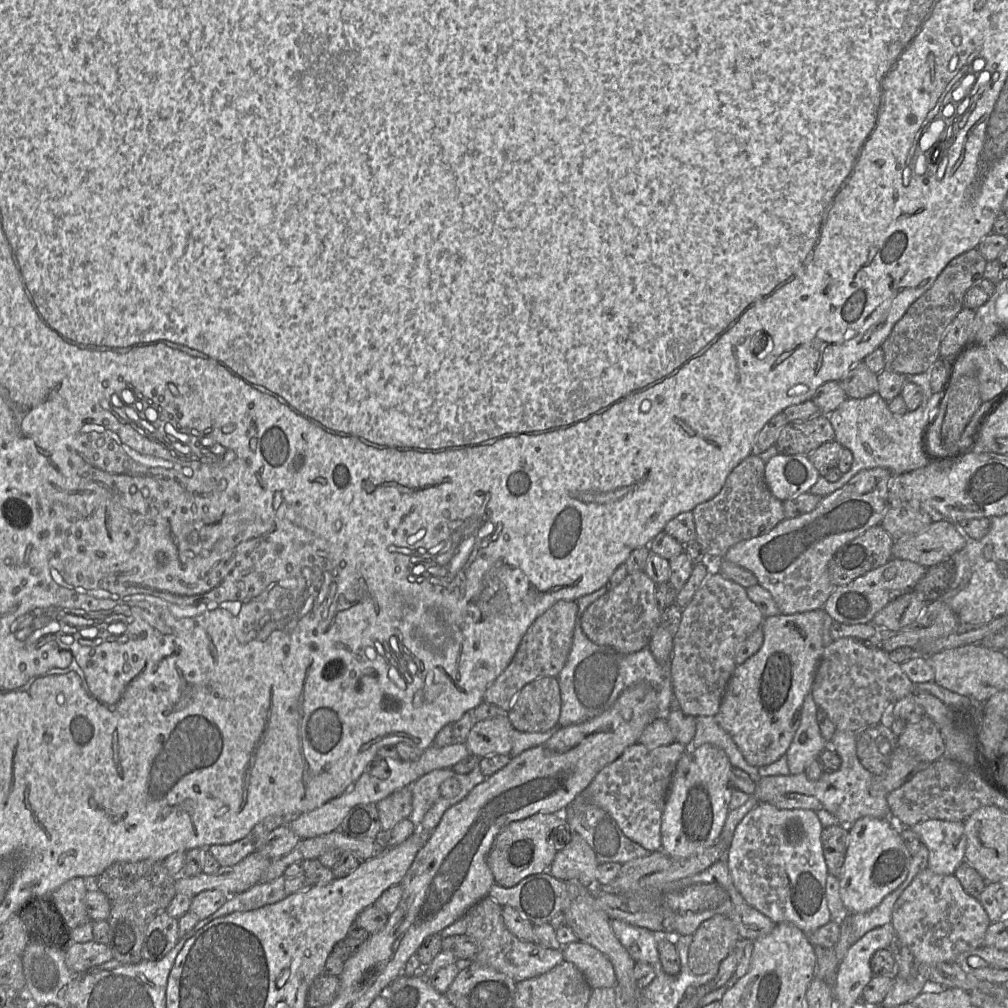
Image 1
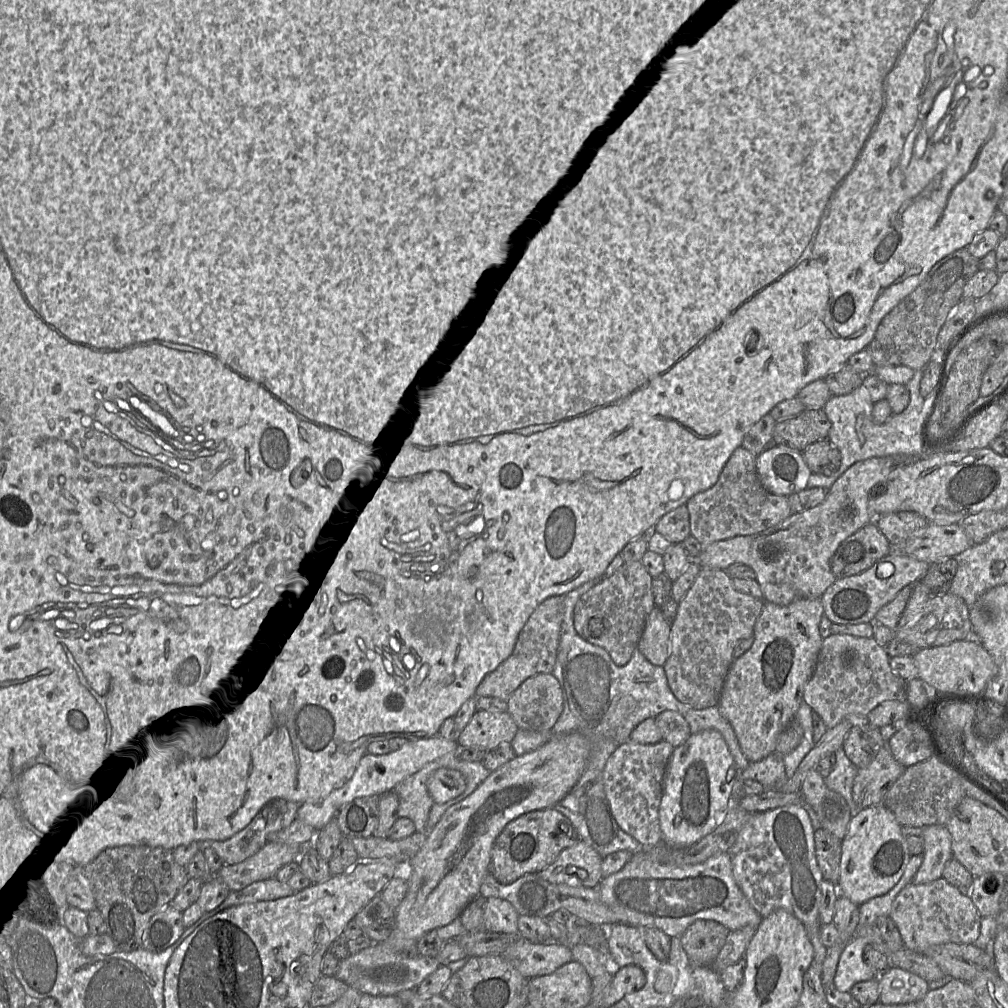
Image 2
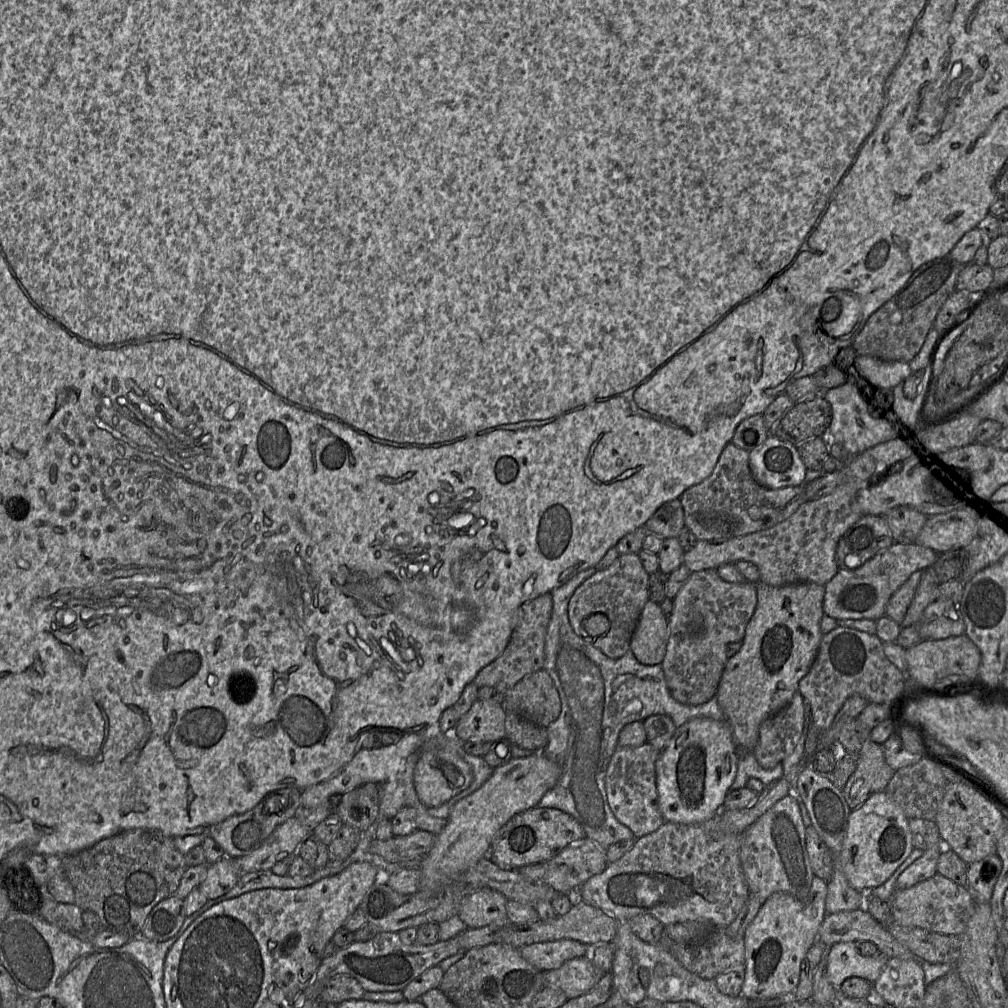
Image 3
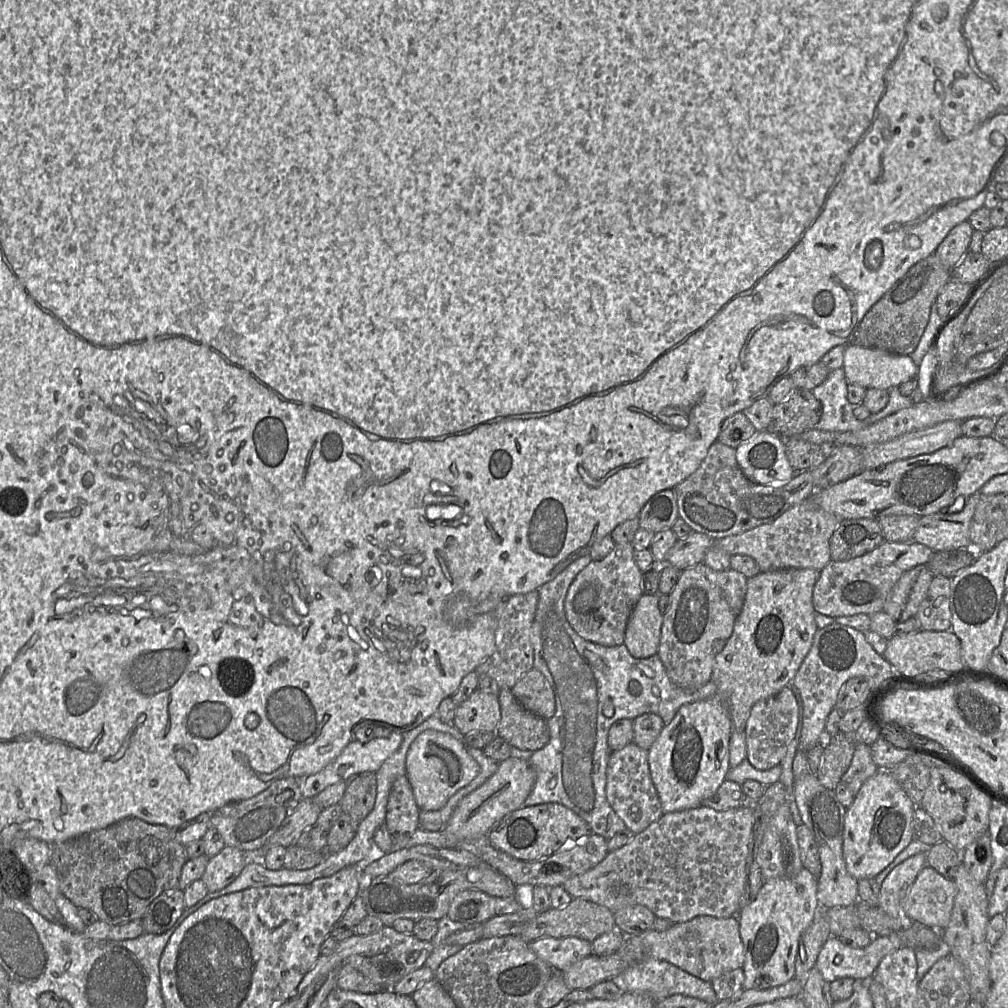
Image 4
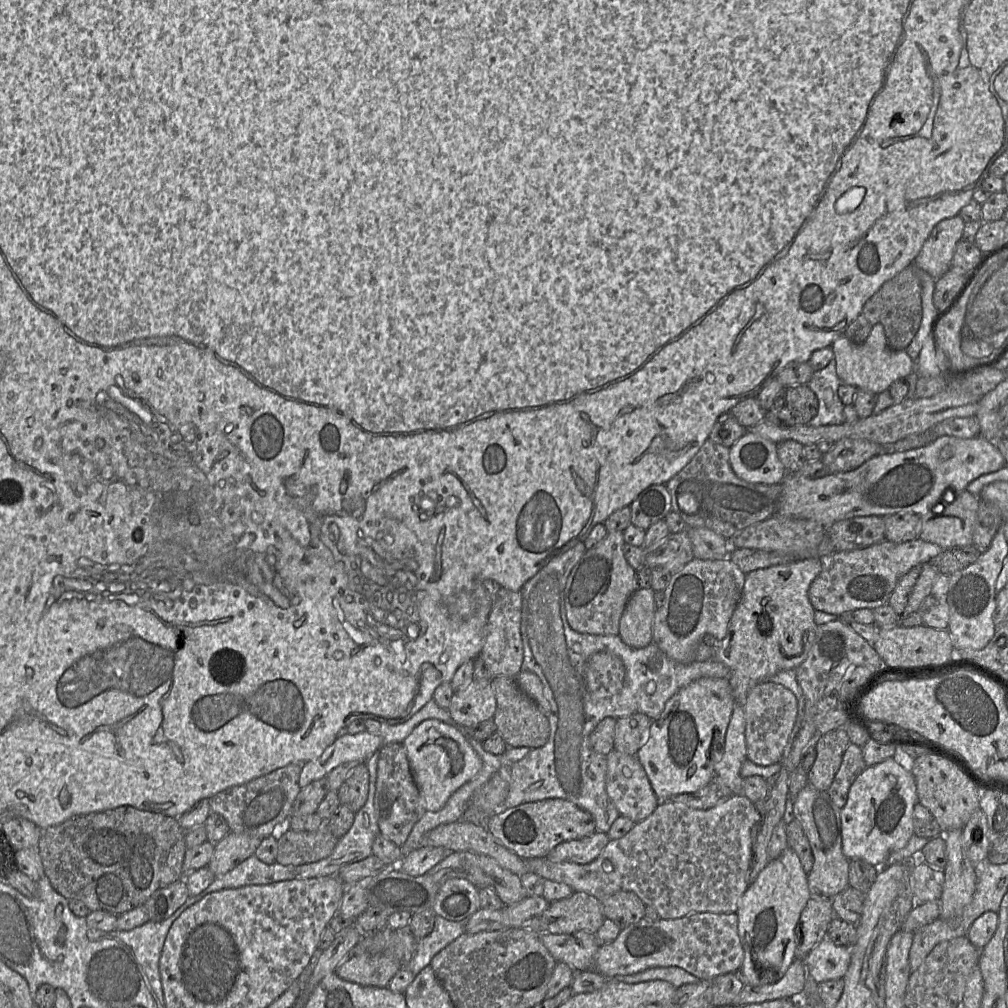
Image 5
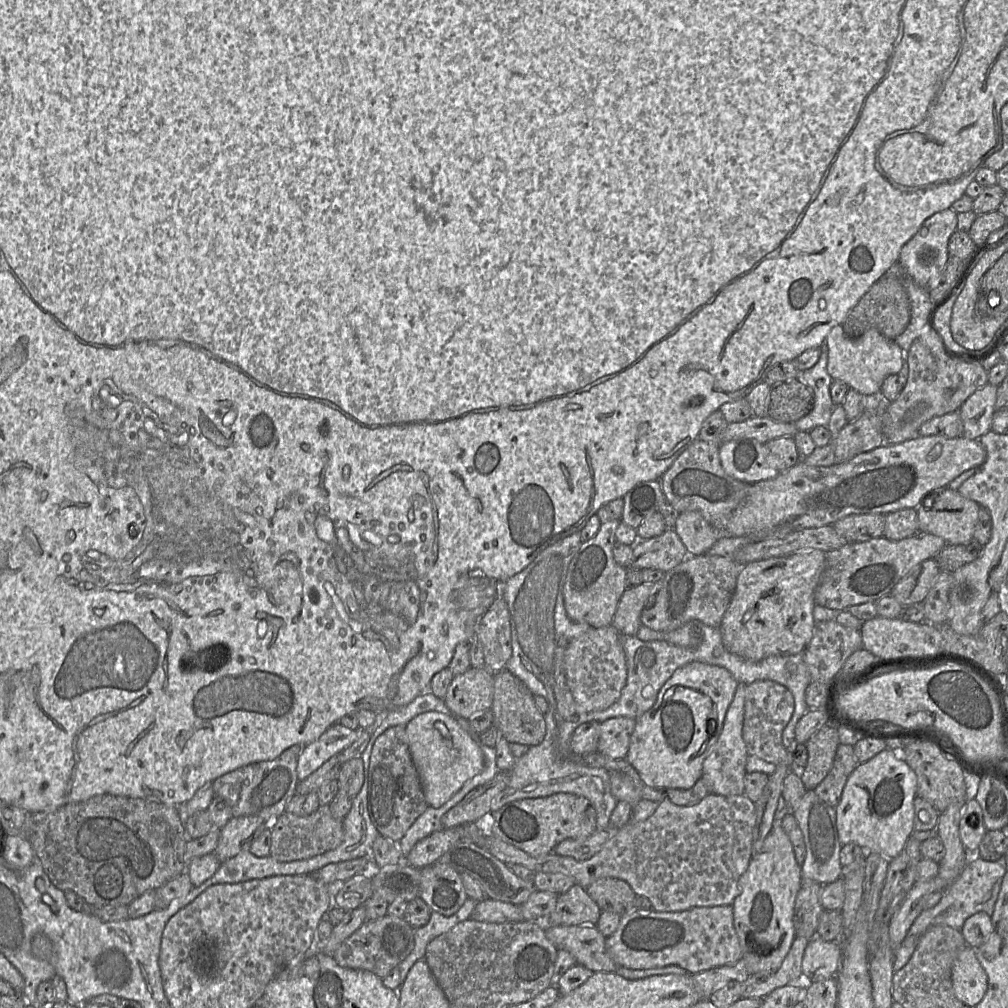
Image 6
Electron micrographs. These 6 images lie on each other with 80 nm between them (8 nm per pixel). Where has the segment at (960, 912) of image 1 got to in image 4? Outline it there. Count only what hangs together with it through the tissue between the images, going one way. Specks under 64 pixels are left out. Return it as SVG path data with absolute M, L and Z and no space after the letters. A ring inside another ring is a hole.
M927 864L908 889L902 913L915 924L943 931L949 924L956 893L954 881Z

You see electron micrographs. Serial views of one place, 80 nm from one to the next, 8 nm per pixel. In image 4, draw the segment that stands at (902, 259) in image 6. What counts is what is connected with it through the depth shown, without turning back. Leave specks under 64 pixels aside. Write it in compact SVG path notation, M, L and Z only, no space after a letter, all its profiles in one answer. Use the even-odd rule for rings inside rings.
M964 221L949 232L934 252L944 266L953 270L960 263L969 251L973 231L972 225Z

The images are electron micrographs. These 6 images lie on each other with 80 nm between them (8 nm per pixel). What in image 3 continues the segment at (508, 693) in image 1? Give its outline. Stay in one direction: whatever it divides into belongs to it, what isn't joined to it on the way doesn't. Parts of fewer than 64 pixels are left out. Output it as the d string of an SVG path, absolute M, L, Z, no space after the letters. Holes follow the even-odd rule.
M550 593L526 601L518 611L518 621L503 653L479 671L475 677L478 688L490 686L505 694L525 676L543 670L545 662L545 638L553 608Z

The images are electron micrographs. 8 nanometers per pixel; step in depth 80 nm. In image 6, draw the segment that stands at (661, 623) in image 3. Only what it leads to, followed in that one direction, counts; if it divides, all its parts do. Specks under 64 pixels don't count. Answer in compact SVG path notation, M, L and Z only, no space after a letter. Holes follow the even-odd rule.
M661 582L643 583L641 585L627 588L622 594L612 625L620 634L637 636L643 625L641 621L642 611L648 597L656 594L662 588Z

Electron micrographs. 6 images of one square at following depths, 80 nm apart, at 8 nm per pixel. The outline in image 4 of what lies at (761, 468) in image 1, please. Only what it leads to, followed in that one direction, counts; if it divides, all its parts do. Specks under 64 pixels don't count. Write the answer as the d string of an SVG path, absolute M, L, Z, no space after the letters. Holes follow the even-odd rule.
M716 441L710 446L699 468L672 490L676 495L679 517L693 531L720 539L773 522L787 510L811 497L814 479L809 469L796 472L783 486L754 483L742 472L736 459L736 450Z

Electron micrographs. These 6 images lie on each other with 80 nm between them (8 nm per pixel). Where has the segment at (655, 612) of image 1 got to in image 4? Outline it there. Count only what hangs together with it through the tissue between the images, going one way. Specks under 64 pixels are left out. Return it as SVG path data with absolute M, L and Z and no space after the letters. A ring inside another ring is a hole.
M616 543L607 556L591 561L571 583L565 598L566 617L573 630L585 640L607 647L624 644L629 616L645 593L643 572L634 561L634 550L630 543Z

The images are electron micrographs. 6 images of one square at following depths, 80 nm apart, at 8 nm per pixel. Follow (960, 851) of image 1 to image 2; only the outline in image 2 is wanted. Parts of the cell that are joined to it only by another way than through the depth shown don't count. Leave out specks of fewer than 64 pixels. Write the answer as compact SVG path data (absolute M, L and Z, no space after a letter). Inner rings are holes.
M931 824L922 827L924 859L911 884L922 884L942 877L946 863L952 859L952 838L945 825Z

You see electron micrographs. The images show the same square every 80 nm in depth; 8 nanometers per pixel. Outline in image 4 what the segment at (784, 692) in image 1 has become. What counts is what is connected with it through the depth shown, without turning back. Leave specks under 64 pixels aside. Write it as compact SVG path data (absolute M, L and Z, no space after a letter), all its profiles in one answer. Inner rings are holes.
M806 568L760 572L754 577L747 578L747 593L742 610L735 620L731 637L715 656L711 678L717 687L717 694L728 709L733 729L744 732L753 705L793 683L818 630L812 596L819 576L820 571Z

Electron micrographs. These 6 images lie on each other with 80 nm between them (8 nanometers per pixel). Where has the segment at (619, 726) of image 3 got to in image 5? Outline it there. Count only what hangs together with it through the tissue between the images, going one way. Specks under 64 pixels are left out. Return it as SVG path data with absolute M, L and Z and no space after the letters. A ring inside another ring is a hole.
M579 542L571 549L552 557L520 590L522 598L520 627L523 643L522 671L536 674L543 684L544 696L551 706L551 711L547 715L550 735L544 746L531 749L524 758L516 763L509 763L506 754L499 756L501 765L511 765L510 782L509 793L503 804L495 809L494 814L529 802L560 798L588 811L595 819L596 831L608 833L620 813L606 792L607 756L595 752L590 744L590 736L598 723L605 718L618 719L632 714L645 714L652 720L656 720L660 717L666 702L679 690L701 678L728 679L729 669L717 660L695 661L689 664L675 662L667 657L655 643L637 649L625 644L619 635L592 635L573 630L566 618L564 592L572 568L585 551L585 544ZM598 652L609 652L617 656L622 660L626 669L621 691L610 698L593 698L586 685L585 664L593 654Z

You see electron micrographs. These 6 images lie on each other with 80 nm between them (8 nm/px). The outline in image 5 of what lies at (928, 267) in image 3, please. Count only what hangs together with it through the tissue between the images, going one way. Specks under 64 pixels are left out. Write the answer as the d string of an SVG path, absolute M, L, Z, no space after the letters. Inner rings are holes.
M914 263L909 265L909 267L903 269L897 275L895 275L890 280L886 281L879 290L867 300L864 304L861 313L857 316L854 320L856 325L860 327L860 342L853 341L856 343L863 343L867 339L870 334L871 329L874 326L881 326L883 327L883 331L887 340L889 347L895 350L905 350L909 344L914 339L915 335L917 334L919 327L921 325L922 320L922 287L920 279L918 278L916 271L924 270L920 269Z

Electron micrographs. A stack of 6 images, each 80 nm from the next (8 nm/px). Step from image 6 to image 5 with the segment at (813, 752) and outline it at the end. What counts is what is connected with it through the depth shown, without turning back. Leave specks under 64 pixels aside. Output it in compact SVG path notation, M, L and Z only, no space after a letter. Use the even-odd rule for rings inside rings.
M844 729L831 730L819 737L813 766L807 772L808 784L818 790L827 791L839 770L850 739Z

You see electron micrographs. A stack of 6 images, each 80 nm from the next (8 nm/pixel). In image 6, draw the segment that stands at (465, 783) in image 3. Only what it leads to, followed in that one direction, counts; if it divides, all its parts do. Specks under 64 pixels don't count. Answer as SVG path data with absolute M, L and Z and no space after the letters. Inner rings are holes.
M437 711L421 713L408 722L406 735L411 758L420 777L428 806L443 806L485 767L485 757L481 748L459 725L453 714Z

